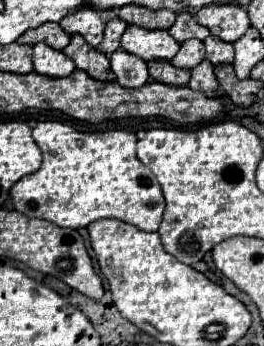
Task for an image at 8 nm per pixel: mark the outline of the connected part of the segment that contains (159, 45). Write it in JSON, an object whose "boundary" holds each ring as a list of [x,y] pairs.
{"boundary":[[[128,26],[122,34],[122,48],[142,60],[172,60],[178,52],[178,42],[166,30],[146,30]]]}

